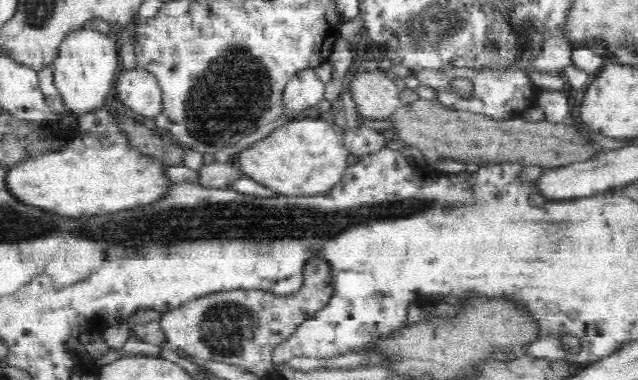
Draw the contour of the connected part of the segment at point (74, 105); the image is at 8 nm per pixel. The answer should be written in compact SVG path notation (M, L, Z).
M86 28L68 34L60 45L51 69L53 83L70 115L80 118L106 108L106 100L118 70L118 57L116 45L99 31Z

